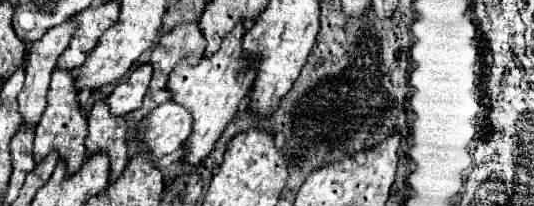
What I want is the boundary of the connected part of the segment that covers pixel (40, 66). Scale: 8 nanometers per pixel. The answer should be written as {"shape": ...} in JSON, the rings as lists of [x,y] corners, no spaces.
{"shape":[[[66,21],[54,29],[50,29],[38,43],[34,43],[28,51],[28,63],[26,63],[26,81],[24,81],[24,89],[22,93],[18,95],[18,111],[22,115],[22,125],[24,127],[36,127],[36,123],[40,121],[42,117],[42,111],[46,109],[46,93],[48,93],[48,87],[50,87],[50,77],[52,77],[52,71],[56,67],[56,59],[62,55],[64,47],[70,43],[70,37],[74,33],[76,25],[74,21]]]}

